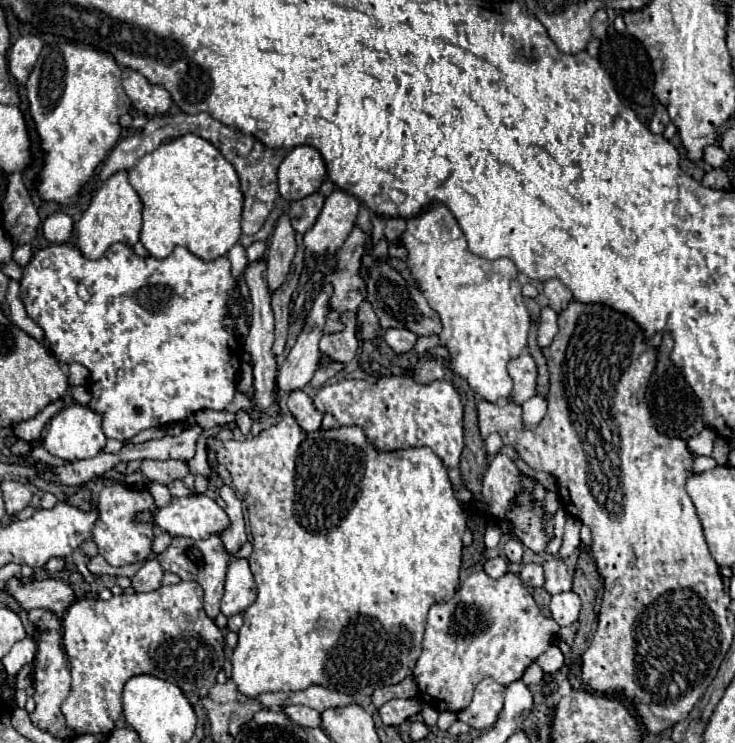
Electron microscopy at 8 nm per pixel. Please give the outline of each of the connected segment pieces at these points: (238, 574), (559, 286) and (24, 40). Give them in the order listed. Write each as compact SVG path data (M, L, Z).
M232 560L226 574L226 588L222 596L222 614L234 616L244 612L256 598L256 584L248 560Z
M556 278L544 282L544 296L548 298L550 308L556 314L560 314L572 302L572 292L560 280L556 280Z
M24 34L12 44L10 56L8 56L8 68L10 68L10 74L20 84L24 84L28 80L28 74L34 68L42 46L44 44L36 34Z

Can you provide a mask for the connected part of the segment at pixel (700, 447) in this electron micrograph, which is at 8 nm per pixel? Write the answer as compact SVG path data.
M704 428L698 436L694 436L694 438L688 440L690 452L694 456L710 456L712 454L712 440L714 438L716 438L716 432L710 430L710 428Z

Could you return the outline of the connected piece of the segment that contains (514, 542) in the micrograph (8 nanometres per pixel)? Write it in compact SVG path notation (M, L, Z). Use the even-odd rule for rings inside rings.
M518 538L508 540L506 546L504 546L504 554L506 554L506 558L508 558L512 564L518 564L518 562L520 562L520 558L523 556L523 550L524 546Z

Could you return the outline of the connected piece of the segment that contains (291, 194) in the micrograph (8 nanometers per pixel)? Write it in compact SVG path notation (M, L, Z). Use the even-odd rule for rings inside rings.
M296 146L278 168L278 188L286 202L296 202L320 190L326 166L320 152L312 146Z

